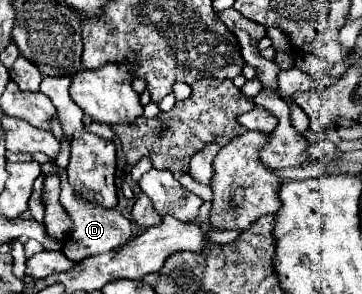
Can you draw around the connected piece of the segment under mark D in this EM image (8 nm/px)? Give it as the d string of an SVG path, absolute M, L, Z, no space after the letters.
M68 180L62 182L60 204L64 206L64 210L68 212L68 216L74 222L74 230L64 240L64 248L62 248L62 254L68 260L78 262L78 260L82 260L86 256L92 256L92 254L102 254L102 252L116 250L118 246L126 244L130 240L130 236L132 236L132 224L118 210L94 210L92 206L86 206L86 202L82 202L74 194L74 190L68 184Z

